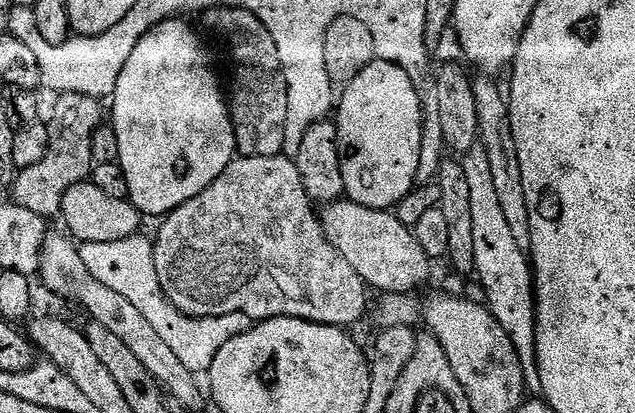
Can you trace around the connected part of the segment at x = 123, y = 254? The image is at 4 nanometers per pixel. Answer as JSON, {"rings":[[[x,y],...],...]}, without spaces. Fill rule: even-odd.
{"rings":[[[143,233],[130,235],[121,241],[79,243],[77,258],[91,276],[97,281],[101,281],[101,285],[105,285],[105,289],[113,289],[113,293],[125,297],[125,301],[129,301],[129,305],[136,307],[137,313],[141,313],[141,317],[145,317],[145,321],[149,321],[149,325],[153,325],[153,333],[157,333],[157,337],[161,337],[161,341],[165,341],[165,345],[169,345],[169,349],[173,349],[174,355],[180,359],[181,365],[185,365],[185,369],[189,369],[193,373],[210,372],[213,357],[217,357],[217,353],[221,353],[221,349],[225,345],[229,345],[229,341],[233,341],[233,337],[241,337],[241,333],[248,331],[253,326],[253,321],[245,313],[229,313],[204,319],[195,319],[191,315],[180,313],[165,297],[165,293],[161,289],[161,281],[157,281],[155,244],[150,238],[146,239],[145,235]]]}

